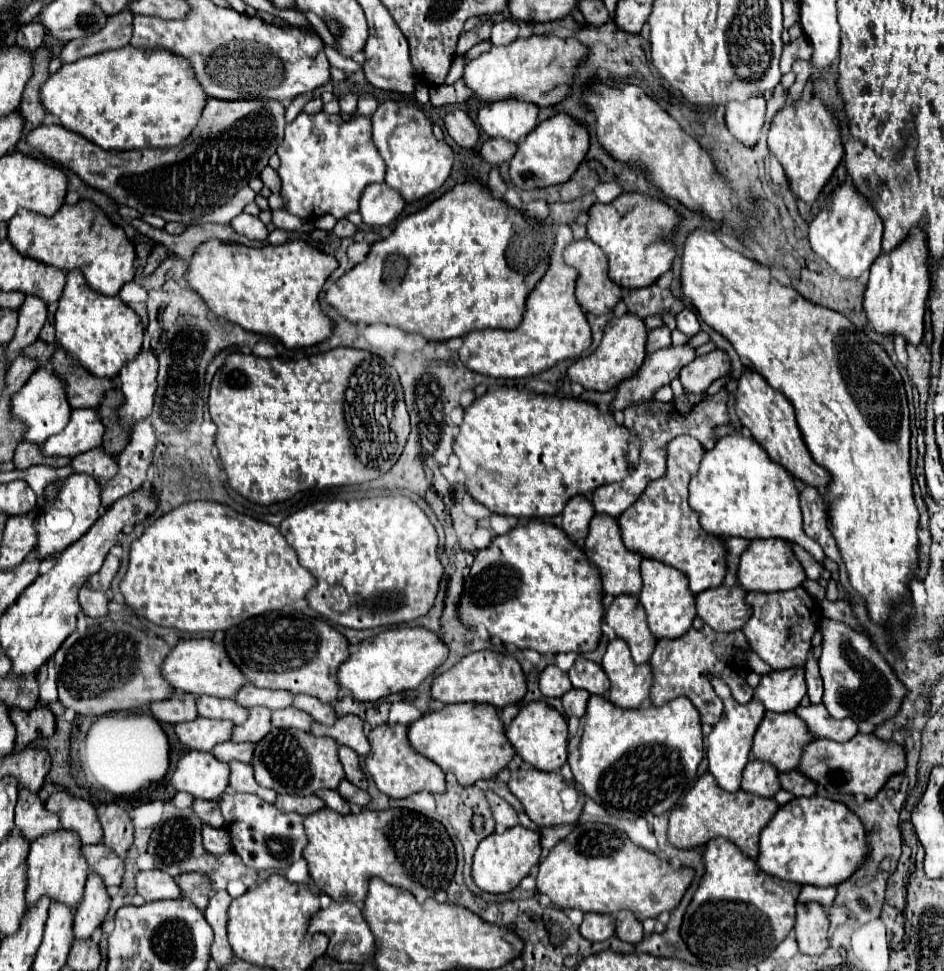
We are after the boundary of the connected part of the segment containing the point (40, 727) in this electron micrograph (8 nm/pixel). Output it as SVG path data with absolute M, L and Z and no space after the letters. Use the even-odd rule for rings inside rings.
M36 706L34 710L28 710L28 712L12 708L10 718L16 726L18 746L28 746L38 738L48 738L54 734L54 726L56 726L54 714L44 706Z

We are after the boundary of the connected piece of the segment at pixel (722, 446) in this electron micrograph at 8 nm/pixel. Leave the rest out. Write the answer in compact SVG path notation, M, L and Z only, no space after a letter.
M728 434L706 452L700 470L690 480L690 506L700 514L700 524L716 536L782 538L802 546L816 562L824 564L820 544L802 530L802 512L794 478L786 468L772 462L762 446L750 436Z

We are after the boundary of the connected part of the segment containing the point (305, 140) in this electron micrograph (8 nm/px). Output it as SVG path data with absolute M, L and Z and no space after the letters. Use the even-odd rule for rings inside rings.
M321 111L314 112L314 114L301 112L293 122L286 125L286 136L284 136L282 144L278 146L278 156L280 156L280 162L282 162L280 168L278 168L278 174L280 174L280 180L282 180L282 190L280 190L280 194L282 194L282 198L286 200L286 210L288 210L290 214L300 216L300 218L320 218L320 216L324 216L324 214L332 214L332 216L336 216L336 218L346 218L346 214L358 210L358 202L360 202L362 190L364 190L368 184L372 184L372 182L384 182L385 179L385 162L380 158L380 154L378 154L378 150L376 150L376 146L374 146L374 142L372 142L372 120L370 120L370 116L362 116L362 114L360 114L360 116L352 116L350 120L342 120L340 114L332 114L332 112Z

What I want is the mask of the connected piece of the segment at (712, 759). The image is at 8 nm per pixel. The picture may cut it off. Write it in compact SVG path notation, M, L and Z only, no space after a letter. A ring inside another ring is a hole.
M710 678L716 694L722 698L724 702L724 714L720 718L720 722L714 726L712 734L708 736L708 762L710 762L710 772L714 774L716 782L728 790L728 792L736 792L740 788L742 782L742 770L750 760L750 750L752 750L752 738L754 732L758 728L758 724L764 718L766 708L762 706L762 702L752 700L748 704L738 704L728 688L728 684L722 678Z

